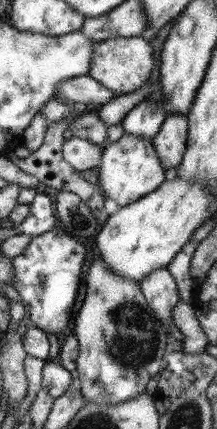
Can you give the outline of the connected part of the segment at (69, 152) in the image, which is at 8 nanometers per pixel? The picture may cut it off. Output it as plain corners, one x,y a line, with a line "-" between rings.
71,137
63,141
62,158
76,171
99,166
104,147
81,138

